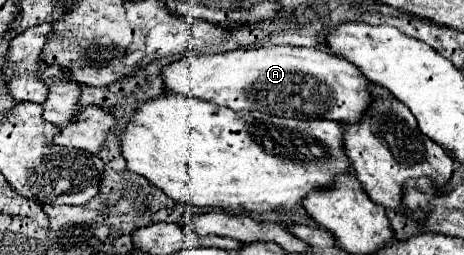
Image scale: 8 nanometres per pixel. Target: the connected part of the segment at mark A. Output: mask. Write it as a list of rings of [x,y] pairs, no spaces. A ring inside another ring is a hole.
[[[264,46],[252,50],[232,50],[224,54],[200,54],[200,56],[184,56],[162,70],[162,78],[168,90],[176,94],[184,94],[188,98],[200,98],[206,102],[214,102],[218,106],[228,106],[232,110],[260,110],[266,114],[300,118],[300,120],[316,120],[328,118],[338,120],[342,124],[358,124],[360,116],[372,106],[374,98],[368,90],[370,80],[354,68],[346,58],[334,56],[330,52],[322,52],[318,48],[296,48],[296,46]]]

